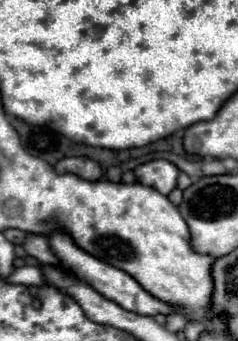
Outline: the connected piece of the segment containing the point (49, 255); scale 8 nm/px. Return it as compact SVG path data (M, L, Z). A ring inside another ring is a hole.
M28 233L26 235L26 241L24 241L24 249L28 255L36 257L40 263L44 265L58 265L58 259L54 257L54 253L50 251L50 245L48 245L48 239L46 235L34 235L34 233Z

